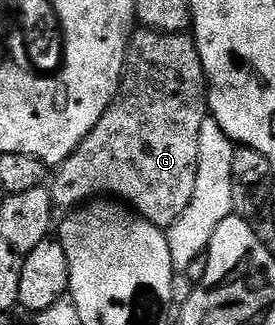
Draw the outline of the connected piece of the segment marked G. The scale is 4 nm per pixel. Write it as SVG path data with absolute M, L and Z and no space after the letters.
M137 30L128 40L124 75L112 103L106 113L102 113L102 121L94 125L74 154L55 168L56 180L50 183L53 204L57 208L72 209L93 197L103 196L100 195L103 191L109 191L112 195L125 195L129 199L127 202L157 227L171 227L194 197L198 173L198 133L202 133L202 121L209 115L208 78L198 45L191 34Z

